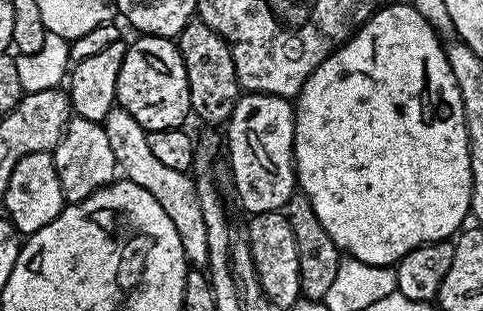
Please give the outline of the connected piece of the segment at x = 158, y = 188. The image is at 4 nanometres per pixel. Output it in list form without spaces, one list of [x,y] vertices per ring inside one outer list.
[[[115,105],[101,125],[108,133],[108,142],[112,144],[112,153],[116,156],[121,178],[127,183],[140,185],[140,189],[148,189],[148,193],[156,197],[160,209],[164,209],[164,213],[168,213],[172,220],[172,226],[180,237],[180,245],[184,245],[187,264],[194,269],[205,268],[208,261],[208,235],[204,226],[204,211],[200,209],[200,199],[193,178],[185,171],[168,169],[168,165],[163,165],[154,156],[148,145],[147,132],[140,121],[136,121],[136,117],[132,117],[132,113],[128,113],[123,107]]]

